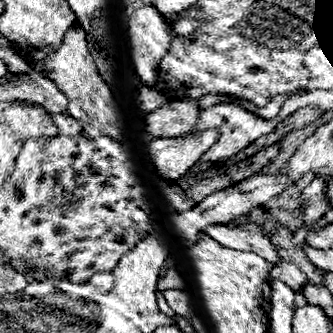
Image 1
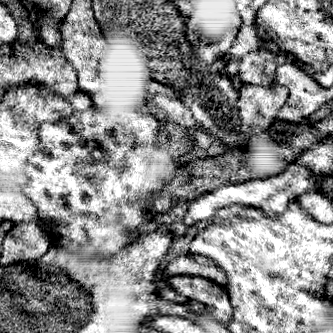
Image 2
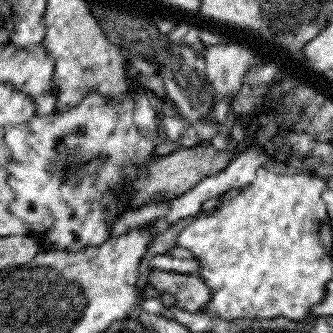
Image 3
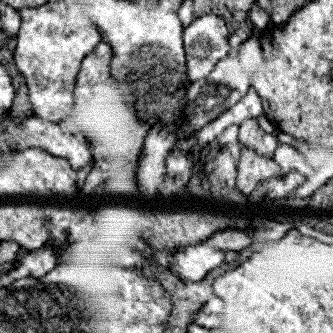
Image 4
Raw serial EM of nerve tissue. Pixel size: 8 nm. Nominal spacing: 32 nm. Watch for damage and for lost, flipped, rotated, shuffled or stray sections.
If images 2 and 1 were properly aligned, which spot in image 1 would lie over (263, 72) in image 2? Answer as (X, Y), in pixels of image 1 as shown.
(181, 124)

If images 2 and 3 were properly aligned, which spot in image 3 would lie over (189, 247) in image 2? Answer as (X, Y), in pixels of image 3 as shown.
(172, 243)

